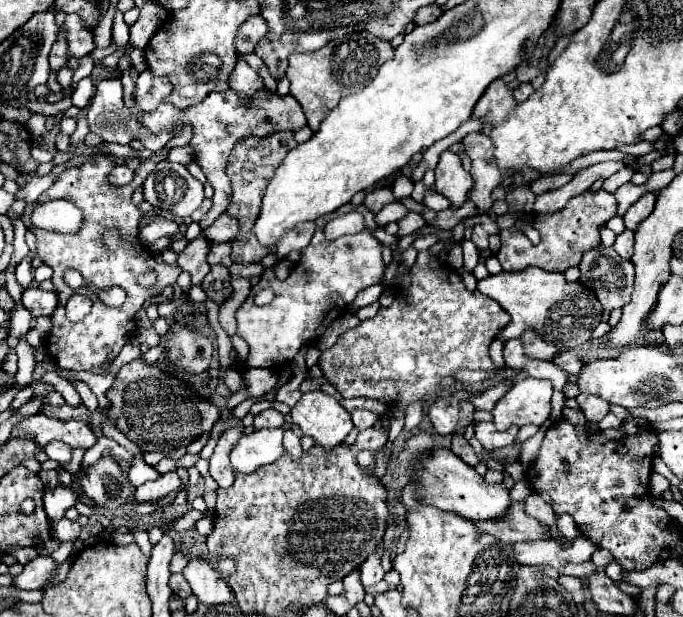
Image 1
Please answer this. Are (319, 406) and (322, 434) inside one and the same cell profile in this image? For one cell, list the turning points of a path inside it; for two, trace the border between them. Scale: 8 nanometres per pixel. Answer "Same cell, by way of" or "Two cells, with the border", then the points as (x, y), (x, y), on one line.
Same cell, by way of (324, 419)

